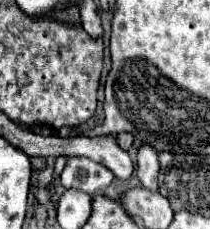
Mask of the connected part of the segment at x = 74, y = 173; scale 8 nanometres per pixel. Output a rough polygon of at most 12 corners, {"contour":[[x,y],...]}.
{"contour":[[69,157],[65,189],[101,193],[115,175],[87,157]]}

